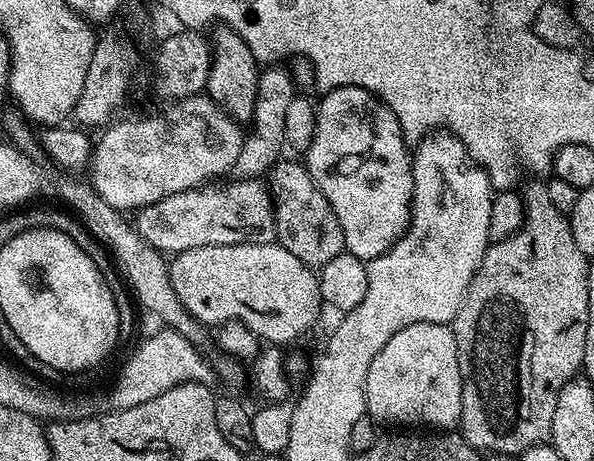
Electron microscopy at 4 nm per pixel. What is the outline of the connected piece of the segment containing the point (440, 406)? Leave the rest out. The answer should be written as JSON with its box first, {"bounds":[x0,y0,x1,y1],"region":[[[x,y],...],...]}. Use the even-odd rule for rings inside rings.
{"bounds":[365,322,461,430],"region":[[[415,322],[371,362],[365,383],[365,411],[378,425],[422,424],[425,430],[453,430],[461,422],[461,371],[455,334],[449,324]]]}

